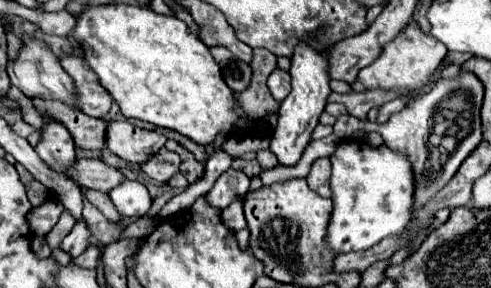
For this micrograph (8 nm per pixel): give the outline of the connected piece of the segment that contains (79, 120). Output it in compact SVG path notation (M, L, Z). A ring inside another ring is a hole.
M34 97L32 103L40 115L48 115L48 119L54 119L64 125L70 131L76 147L104 149L104 119L94 119L64 103L52 103L38 97Z

